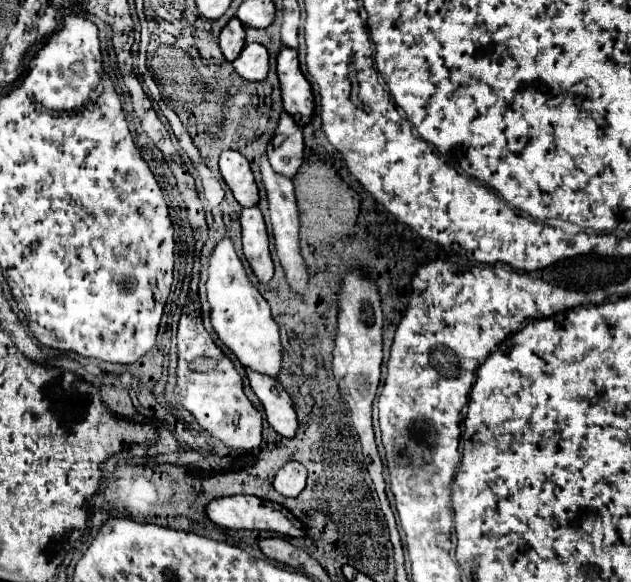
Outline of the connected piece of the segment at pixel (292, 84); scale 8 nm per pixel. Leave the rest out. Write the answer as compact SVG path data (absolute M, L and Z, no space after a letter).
M282 48L278 56L278 78L282 86L284 112L290 114L298 126L306 126L314 114L312 86L300 72L298 54L290 48Z

